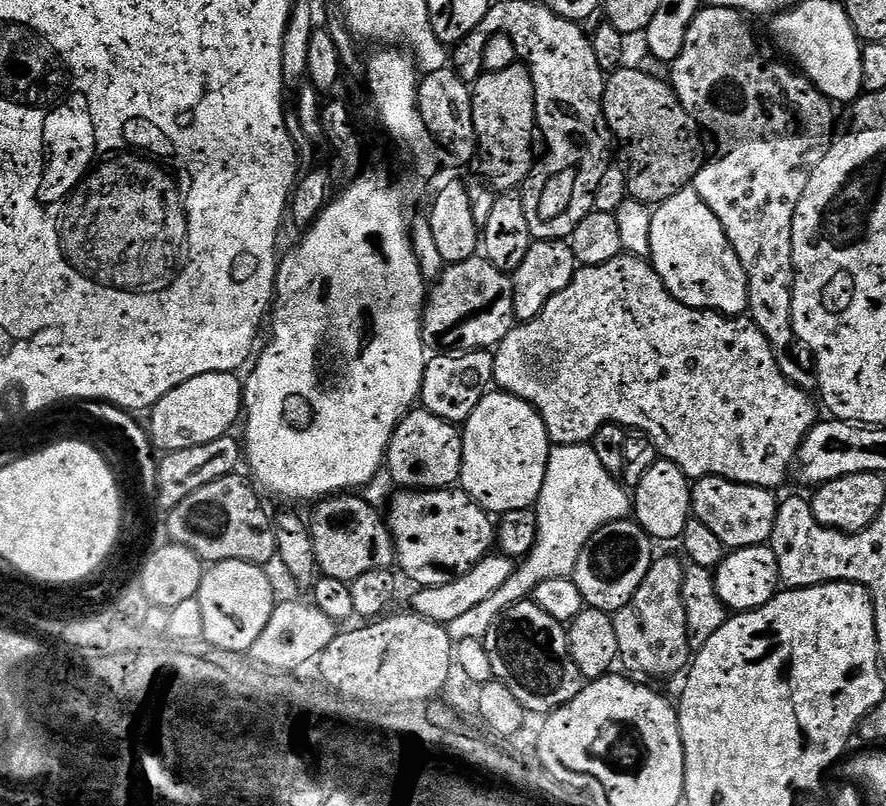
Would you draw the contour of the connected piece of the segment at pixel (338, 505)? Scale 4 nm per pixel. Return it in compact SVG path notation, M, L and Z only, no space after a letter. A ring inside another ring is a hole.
M337 494L334 496L329 496L319 501L319 503L317 503L313 508L316 508L312 512L312 520L310 518L313 552L316 555L316 567L321 573L323 573L323 575L329 576L330 578L338 578L342 582L351 584L353 580L361 578L362 574L367 574L372 570L378 570L379 568L391 569L393 565L396 564L396 547L392 541L392 534L388 531L385 517L381 515L381 513L379 516L379 514L376 513L375 506L372 504L367 504L367 502L364 501L362 497L360 497L360 494Z

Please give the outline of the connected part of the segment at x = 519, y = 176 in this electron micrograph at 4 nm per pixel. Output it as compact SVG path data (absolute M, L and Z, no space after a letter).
M517 62L506 66L506 70L483 71L471 89L480 172L497 193L511 193L527 180L538 159L536 95L530 70L524 63Z

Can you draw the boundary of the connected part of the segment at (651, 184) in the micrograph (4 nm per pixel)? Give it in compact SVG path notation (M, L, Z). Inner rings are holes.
M628 67L617 68L604 81L604 117L613 137L628 147L626 167L629 197L643 204L655 206L695 181L706 159L705 137L696 119L682 106L671 83L664 81L663 84L658 77L651 76L648 72L639 72L636 68Z

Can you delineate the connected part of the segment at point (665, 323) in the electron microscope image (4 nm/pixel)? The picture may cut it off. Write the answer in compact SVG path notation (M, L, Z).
M621 254L602 266L581 267L574 274L570 286L554 294L554 298L546 302L546 306L534 319L517 323L494 349L492 382L499 391L514 394L538 410L542 422L546 422L548 438L553 445L587 444L592 441L594 434L598 434L598 430L602 430L602 426L621 424L626 430L635 430L647 436L663 459L672 460L693 481L703 476L721 476L750 486L779 489L779 484L787 478L788 472L790 476L793 471L796 455L800 453L806 434L818 423L817 401L794 382L790 382L786 374L782 374L776 361L776 351L770 346L766 334L758 330L751 318L721 316L718 312L691 308L678 302L668 293L662 278L647 259L627 254Z

